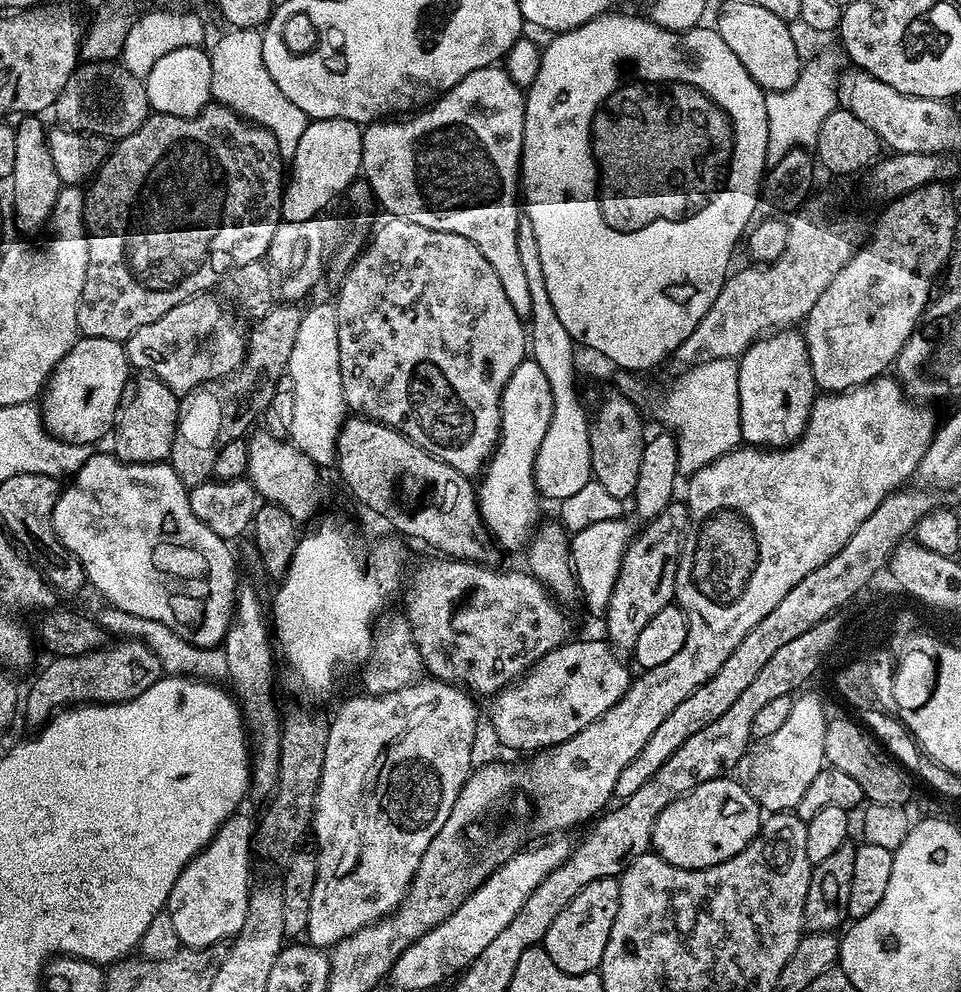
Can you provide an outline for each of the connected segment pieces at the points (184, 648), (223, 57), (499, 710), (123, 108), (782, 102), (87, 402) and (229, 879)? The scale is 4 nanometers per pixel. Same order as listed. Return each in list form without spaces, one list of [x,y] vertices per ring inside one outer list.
[[[104,604],[100,607],[102,608],[94,612],[96,624],[102,626],[104,632],[107,632],[111,637],[142,641],[158,657],[161,664],[161,671],[165,675],[191,675],[197,679],[205,679],[209,682],[218,682],[228,676],[226,656],[221,647],[196,647],[192,643],[186,642],[182,637],[174,634],[162,622],[154,622],[148,618],[139,618],[137,615],[129,614],[124,610],[118,610],[117,607],[109,604]]]
[[[229,29],[209,51],[211,58],[211,92],[213,99],[238,113],[244,119],[271,130],[275,136],[277,151],[283,159],[291,159],[296,153],[298,141],[310,123],[310,118],[299,110],[294,102],[280,90],[270,78],[262,58],[263,35],[257,29]]]
[[[575,640],[559,644],[537,660],[523,676],[491,697],[486,720],[505,749],[535,754],[566,742],[590,726],[614,702],[624,696],[630,683],[628,668],[611,644],[600,640]]]
[[[119,62],[81,63],[72,72],[66,86],[62,86],[62,94],[58,94],[54,105],[55,112],[60,119],[57,121],[71,132],[103,136],[112,142],[134,134],[150,115],[144,80],[127,72]]]
[[[821,54],[812,57],[801,67],[797,81],[789,89],[781,92],[768,92],[766,102],[766,118],[768,119],[768,164],[778,162],[789,150],[808,148],[815,145],[818,138],[818,126],[826,122],[826,114],[833,112],[838,106],[838,75],[836,76],[836,60],[832,54]]]
[[[93,336],[77,339],[76,345],[65,354],[62,362],[58,362],[58,366],[48,377],[47,385],[42,393],[44,404],[39,405],[39,410],[44,418],[45,428],[52,436],[75,444],[95,445],[96,440],[102,439],[104,435],[105,439],[113,431],[116,417],[125,399],[126,389],[129,387],[128,372],[130,373],[128,356],[124,352],[121,341]]]
[[[237,812],[216,831],[215,838],[180,872],[168,895],[166,911],[183,947],[205,948],[220,940],[231,939],[242,928],[251,896],[250,858],[254,852],[255,823],[252,817]]]

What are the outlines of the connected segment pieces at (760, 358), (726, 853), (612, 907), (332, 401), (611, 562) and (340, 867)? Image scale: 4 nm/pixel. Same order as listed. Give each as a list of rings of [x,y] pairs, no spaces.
[[[779,329],[754,341],[739,357],[737,384],[740,439],[745,445],[766,449],[787,448],[802,435],[818,389],[810,370],[808,347],[797,329]]]
[[[734,778],[702,782],[682,798],[670,802],[652,827],[651,847],[661,860],[679,868],[709,868],[734,858],[760,833],[760,803]]]
[[[611,876],[590,882],[590,886],[578,890],[578,894],[570,898],[566,910],[562,910],[562,914],[550,922],[542,941],[544,952],[550,954],[550,962],[554,962],[558,970],[577,976],[599,969],[610,930],[614,926],[614,918],[618,914],[619,897],[620,881]]]
[[[328,302],[328,304],[316,304],[313,308],[305,307],[303,309],[303,316],[298,325],[298,334],[295,335],[294,342],[290,346],[290,358],[288,359],[286,380],[287,383],[292,383],[292,413],[288,416],[288,433],[286,433],[287,439],[293,446],[295,446],[295,448],[297,448],[299,452],[306,454],[306,458],[310,458],[313,464],[317,466],[323,466],[323,464],[329,464],[329,466],[335,465],[336,436],[340,433],[340,427],[344,424],[346,419],[346,405],[344,403],[344,395],[342,394],[340,363],[338,362],[338,318],[336,317],[335,303]]]
[[[621,518],[594,522],[593,525],[579,527],[578,530],[576,534],[571,535],[569,541],[569,560],[580,598],[583,598],[585,606],[592,613],[600,616],[608,608],[613,584],[617,580],[621,566],[621,558],[624,556],[629,541],[635,535],[636,526],[633,526],[627,518]]]
[[[421,678],[416,683],[406,686],[402,690],[394,690],[390,694],[359,695],[350,697],[333,716],[330,716],[328,737],[326,738],[326,756],[322,762],[322,774],[312,811],[310,832],[313,837],[316,835],[316,881],[314,882],[314,894],[310,894],[310,922],[306,940],[313,948],[321,950],[331,949],[333,944],[342,942],[346,938],[350,938],[350,934],[376,923],[384,916],[389,916],[399,906],[402,898],[408,893],[408,887],[412,885],[412,879],[418,870],[418,862],[422,862],[422,854],[426,854],[426,846],[430,846],[430,842],[434,842],[438,830],[442,830],[442,826],[446,826],[446,818],[450,818],[450,810],[454,806],[465,780],[468,779],[474,768],[471,762],[471,747],[478,721],[475,704],[477,701],[465,689],[458,688],[454,684],[447,684],[445,680]]]

